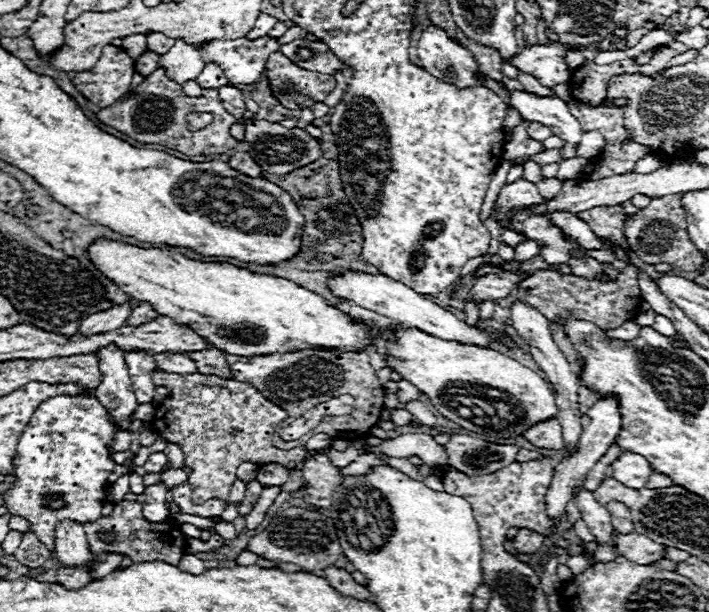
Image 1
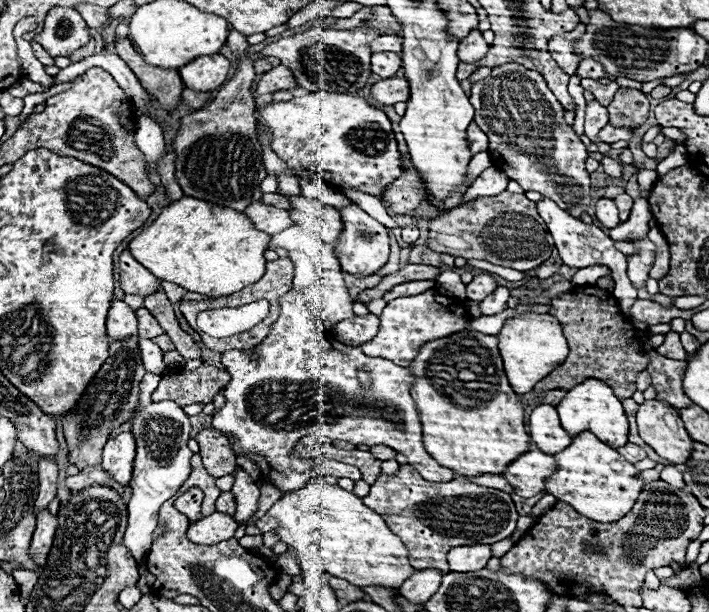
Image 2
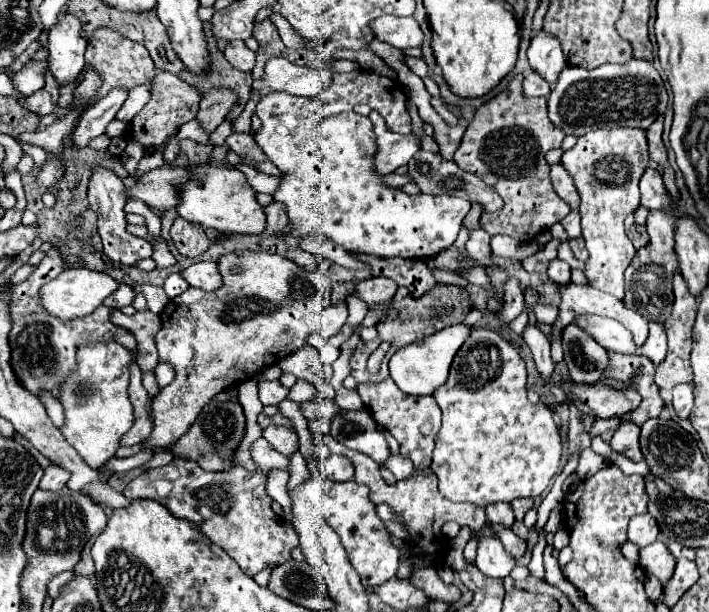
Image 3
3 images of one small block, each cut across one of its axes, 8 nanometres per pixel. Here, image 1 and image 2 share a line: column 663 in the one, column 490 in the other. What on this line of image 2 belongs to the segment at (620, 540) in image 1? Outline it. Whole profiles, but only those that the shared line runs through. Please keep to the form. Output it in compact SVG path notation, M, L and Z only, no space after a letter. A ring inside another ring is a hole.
M476 544L476 546L458 546L448 552L450 572L476 572L486 566L492 558L490 544Z

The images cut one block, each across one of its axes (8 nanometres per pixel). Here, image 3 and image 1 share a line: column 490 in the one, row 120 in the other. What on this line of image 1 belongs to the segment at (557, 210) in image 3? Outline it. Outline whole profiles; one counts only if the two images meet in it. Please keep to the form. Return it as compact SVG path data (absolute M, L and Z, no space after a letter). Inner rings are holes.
M158 68L146 80L134 88L124 100L116 100L110 108L102 108L96 112L96 118L118 132L144 142L144 144L162 144L174 148L188 156L202 156L202 154L224 154L226 150L238 144L236 138L230 136L230 126L234 124L234 116L224 108L216 88L202 88L202 94L190 98L184 94L182 84L170 80L164 68ZM190 112L210 112L214 116L214 124L206 128L206 132L190 132L186 124L186 116Z

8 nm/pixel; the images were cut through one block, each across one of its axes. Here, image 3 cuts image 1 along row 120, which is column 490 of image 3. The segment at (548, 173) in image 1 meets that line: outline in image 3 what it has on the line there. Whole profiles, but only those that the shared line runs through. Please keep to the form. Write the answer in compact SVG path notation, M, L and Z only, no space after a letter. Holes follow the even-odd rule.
M486 524L478 532L478 556L476 556L478 570L488 578L506 578L514 568L514 558L506 554L502 544L494 538L494 532Z

